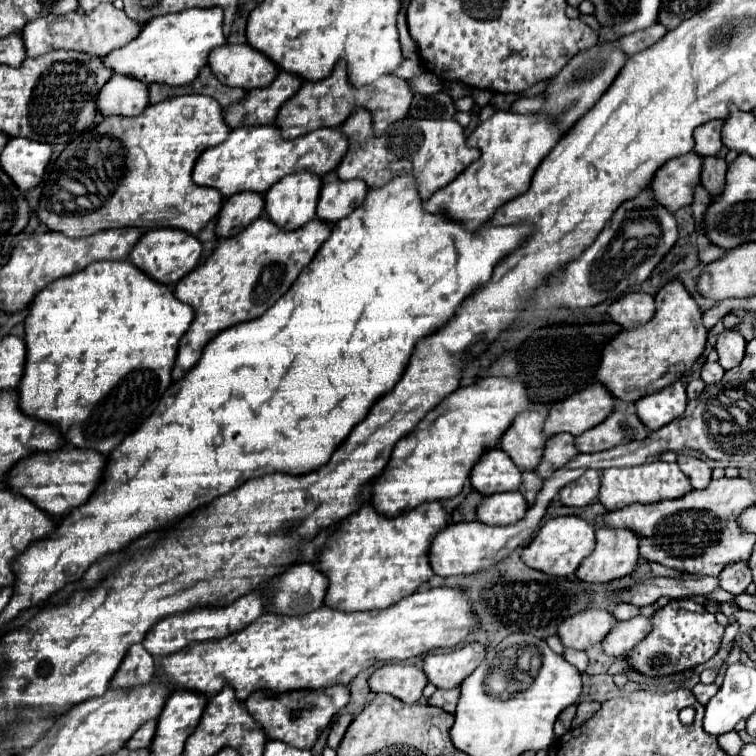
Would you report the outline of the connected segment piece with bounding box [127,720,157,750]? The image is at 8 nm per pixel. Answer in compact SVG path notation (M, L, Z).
M157 720L145 722L145 724L133 734L133 738L127 742L127 748L137 750L137 748L141 748L141 746L151 746L153 736L155 736L155 730L157 730Z

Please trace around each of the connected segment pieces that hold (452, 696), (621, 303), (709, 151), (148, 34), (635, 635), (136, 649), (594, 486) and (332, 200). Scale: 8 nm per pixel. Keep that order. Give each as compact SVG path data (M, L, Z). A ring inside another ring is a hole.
M437 690L431 698L429 698L429 704L433 706L439 706L441 710L445 712L455 712L455 706L457 706L457 700L459 700L459 690Z
M643 292L625 294L617 302L613 302L609 308L609 316L613 318L613 322L621 324L623 328L637 328L649 322L653 314L655 314L653 296Z
M713 120L695 130L695 152L703 156L717 156L723 148L721 144L723 120Z
M189 8L177 14L157 16L145 24L141 34L127 46L109 52L103 60L105 66L117 74L129 74L141 82L165 82L169 86L191 84L199 70L209 64L209 54L229 40L223 34L223 10L219 8Z
M635 616L627 622L617 622L613 630L607 634L603 642L603 650L611 656L623 656L629 654L637 642L645 640L651 630L651 618L645 616Z
M133 644L125 654L119 670L111 680L111 688L131 688L149 682L155 676L155 660L143 648L143 644Z
M587 470L577 482L559 490L559 500L565 506L587 506L599 494L599 470Z
M359 178L349 182L325 182L319 194L317 204L317 216L325 218L325 222L337 222L345 216L349 216L367 196L367 186Z

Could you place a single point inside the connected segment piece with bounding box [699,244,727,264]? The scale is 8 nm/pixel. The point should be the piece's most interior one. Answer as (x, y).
(711, 253)

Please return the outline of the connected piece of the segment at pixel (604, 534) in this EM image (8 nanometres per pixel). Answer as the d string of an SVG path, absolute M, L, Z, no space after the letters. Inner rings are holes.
M597 528L597 548L577 568L583 582L629 576L639 562L639 536L627 528Z

